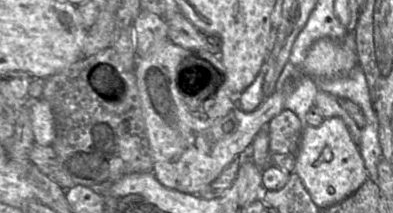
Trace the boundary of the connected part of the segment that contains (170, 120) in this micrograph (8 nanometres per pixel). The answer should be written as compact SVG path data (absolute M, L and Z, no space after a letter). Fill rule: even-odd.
M168 39L154 44L146 55L137 57L135 66L142 113L153 158L153 173L157 180L165 187L193 195L197 195L202 188L214 181L232 160L248 152L248 148L256 134L262 128L267 127L271 119L284 110L285 100L285 93L282 90L275 90L254 111L245 113L235 105L235 97L237 96L229 94L226 79L223 82L223 76L216 75L217 79L214 82L216 91L205 101L204 111L190 111L183 101L180 87L186 86L190 88L190 85L196 83L197 77L181 75L179 71L185 70L179 68L181 66L178 60L194 59L195 56L197 55L193 55L192 50L178 46Z

